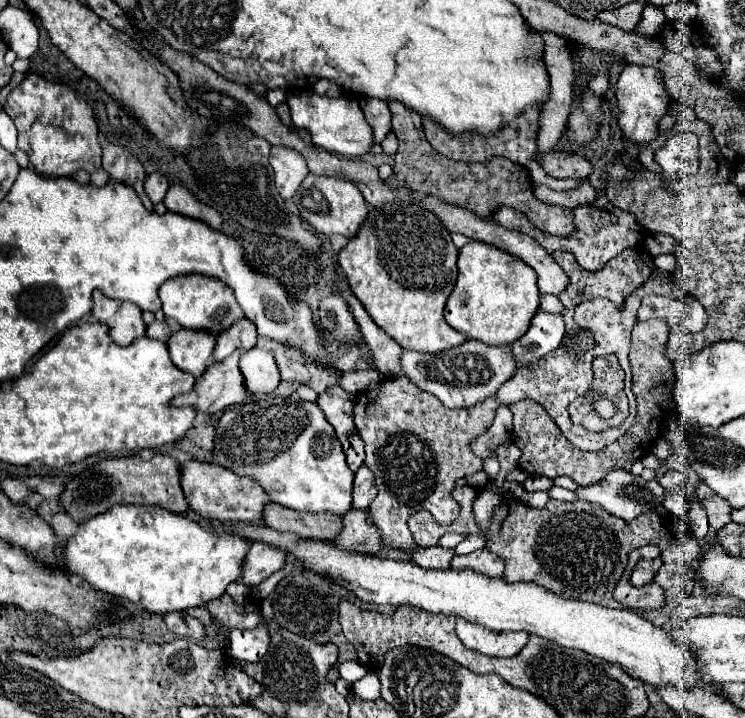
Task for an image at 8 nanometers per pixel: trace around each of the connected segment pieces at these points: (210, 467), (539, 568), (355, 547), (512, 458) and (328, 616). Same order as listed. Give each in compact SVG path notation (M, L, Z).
M188 460L180 466L180 484L182 492L186 496L186 502L192 510L200 512L200 516L210 518L210 520L262 520L262 506L270 502L268 494L256 480L248 476L236 476L232 470L218 466L218 464L208 464L208 462L198 462L198 460Z
M502 498L492 512L492 520L484 536L486 548L496 552L506 562L504 580L534 582L558 596L584 600L606 608L622 608L612 594L626 568L628 554L646 544L658 546L662 550L662 568L668 570L664 606L656 610L644 610L644 618L664 626L670 620L670 610L678 606L682 598L690 596L694 578L688 568L690 562L700 554L698 542L688 534L686 520L682 520L682 532L676 524L678 522L670 518L662 518L662 514L656 510L648 510L632 522L626 522L612 516L598 504L588 504L584 500L550 500L546 508L530 508L520 500Z
M348 510L342 520L344 520L344 532L336 536L336 540L328 540L336 544L338 548L344 548L348 552L378 552L384 550L378 542L378 534L374 534L372 526L368 528L366 524L366 512L364 510Z
M508 442L508 444L502 444L498 448L498 460L500 460L500 476L496 478L496 486L502 486L506 476L518 466L518 458L520 458L520 450L514 442Z
M294 572L278 582L276 590L270 594L272 606L274 606L274 618L280 626L286 630L310 638L314 642L332 642L338 646L338 662L334 668L328 670L328 682L336 682L340 678L338 664L346 660L356 660L356 650L350 646L350 642L344 638L340 622L338 622L338 602L344 596L344 588L340 584L332 584L326 576L316 576L316 572Z

